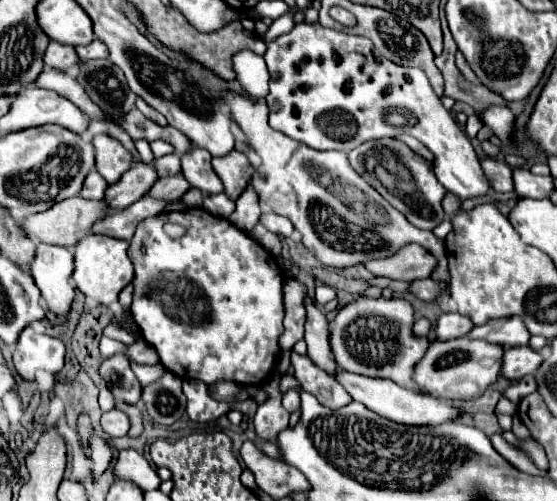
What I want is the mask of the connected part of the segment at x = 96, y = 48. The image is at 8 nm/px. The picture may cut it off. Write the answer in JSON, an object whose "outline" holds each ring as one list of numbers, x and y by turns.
{"outline":[[91,41,89,45,79,45,79,47,75,47,75,51,77,51,77,55,79,55,79,63,83,63,83,61,87,61,87,59,105,59,107,55,109,55,109,51,107,51,107,47,101,43,101,41]]}

